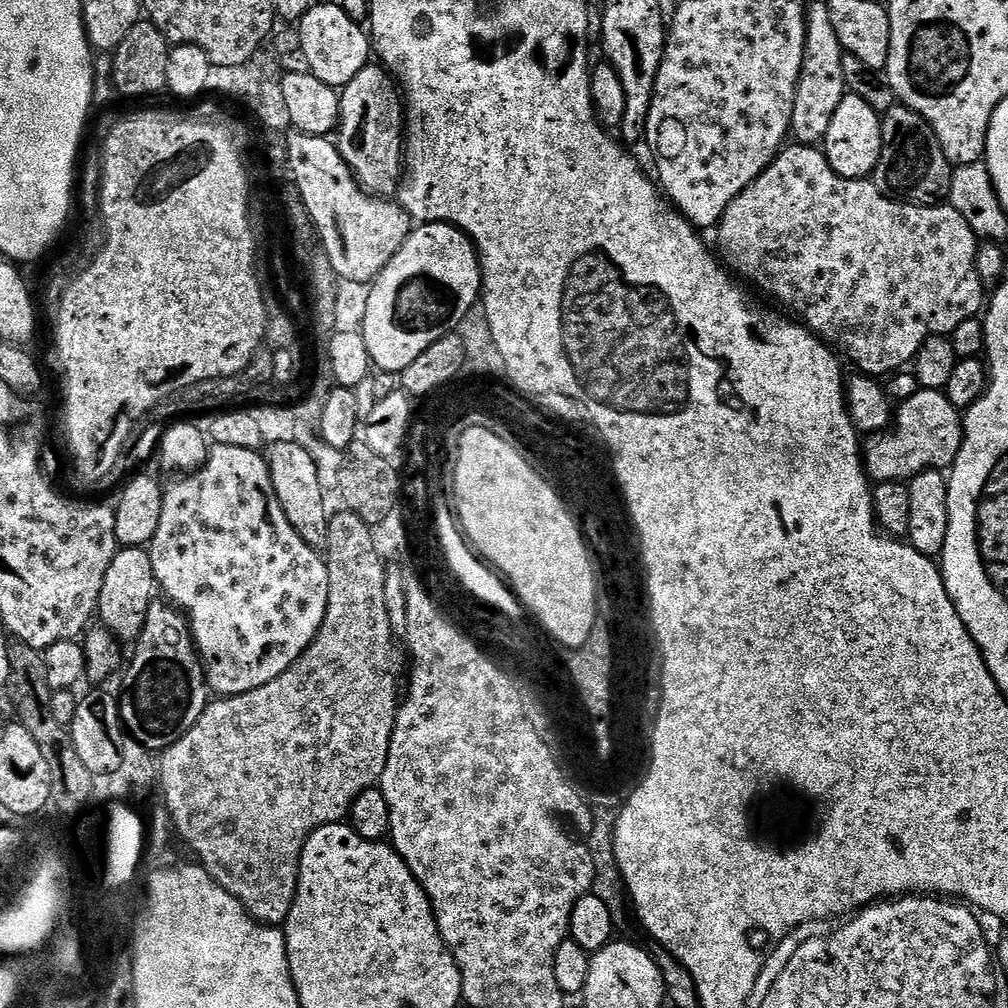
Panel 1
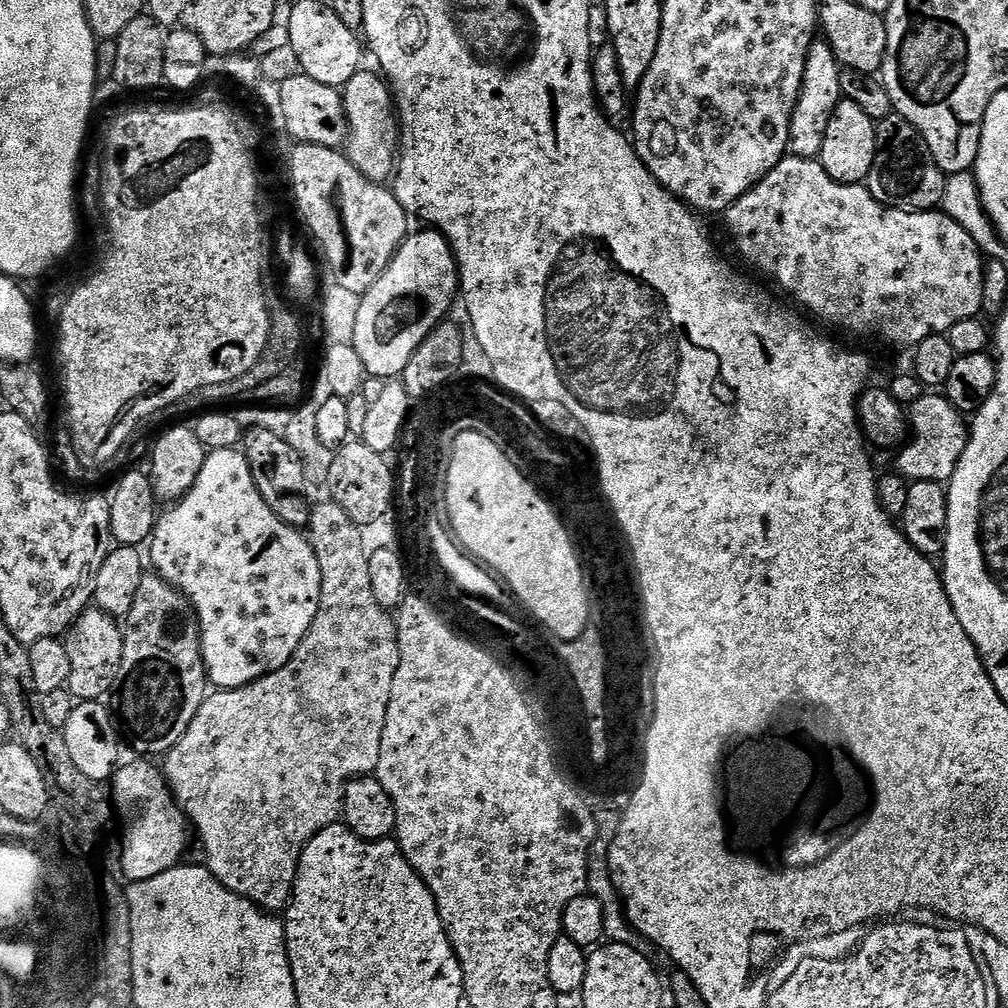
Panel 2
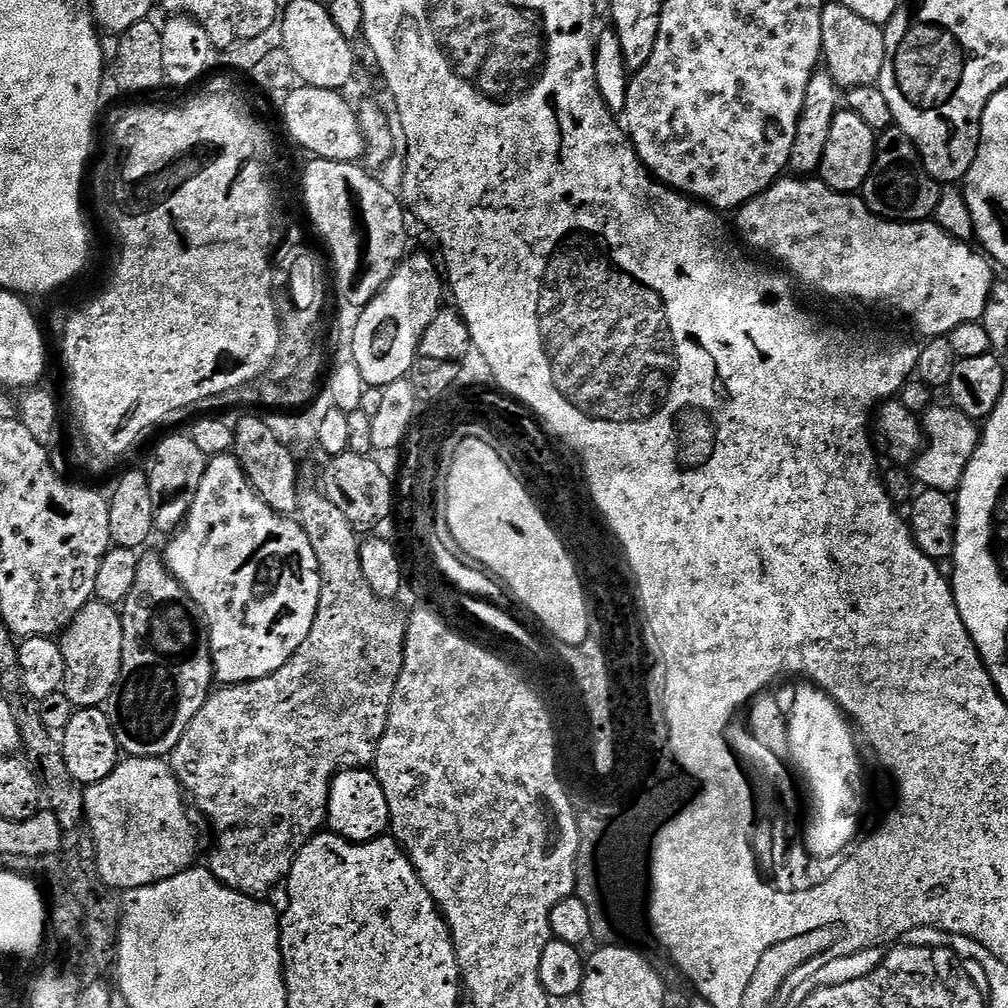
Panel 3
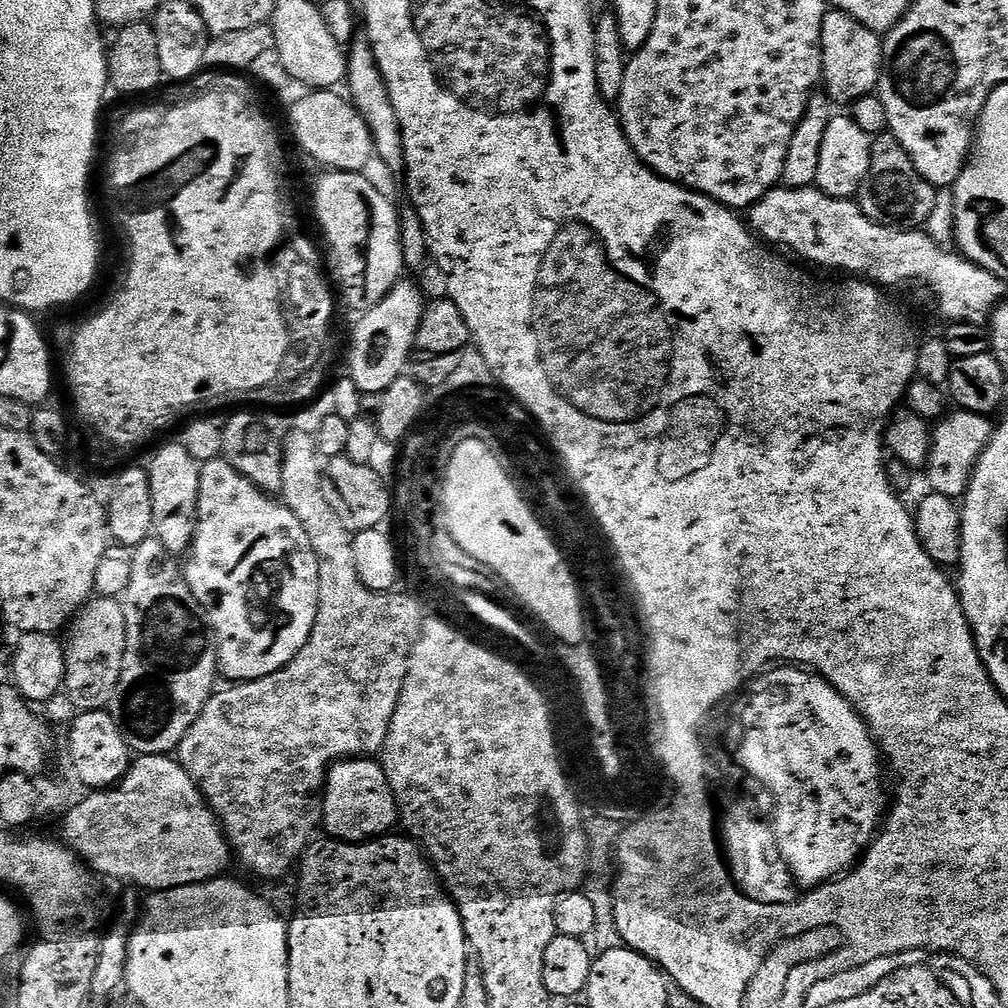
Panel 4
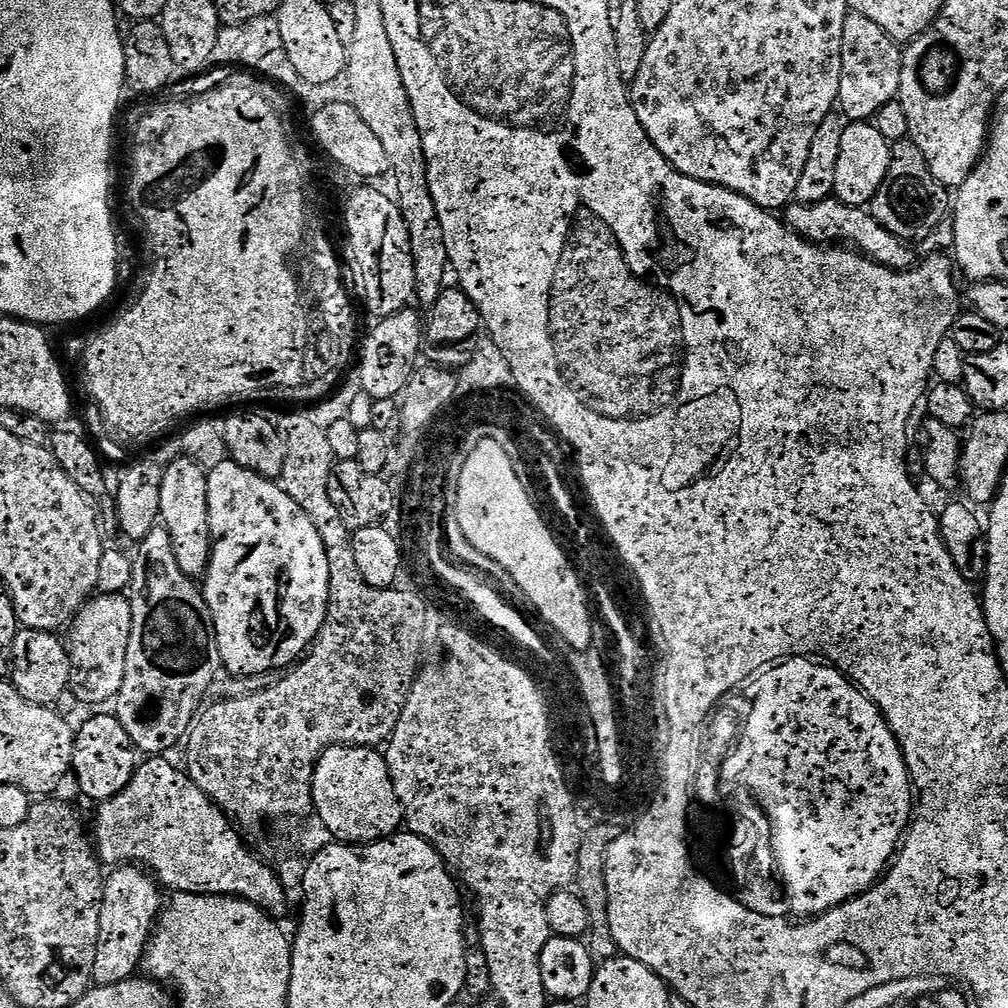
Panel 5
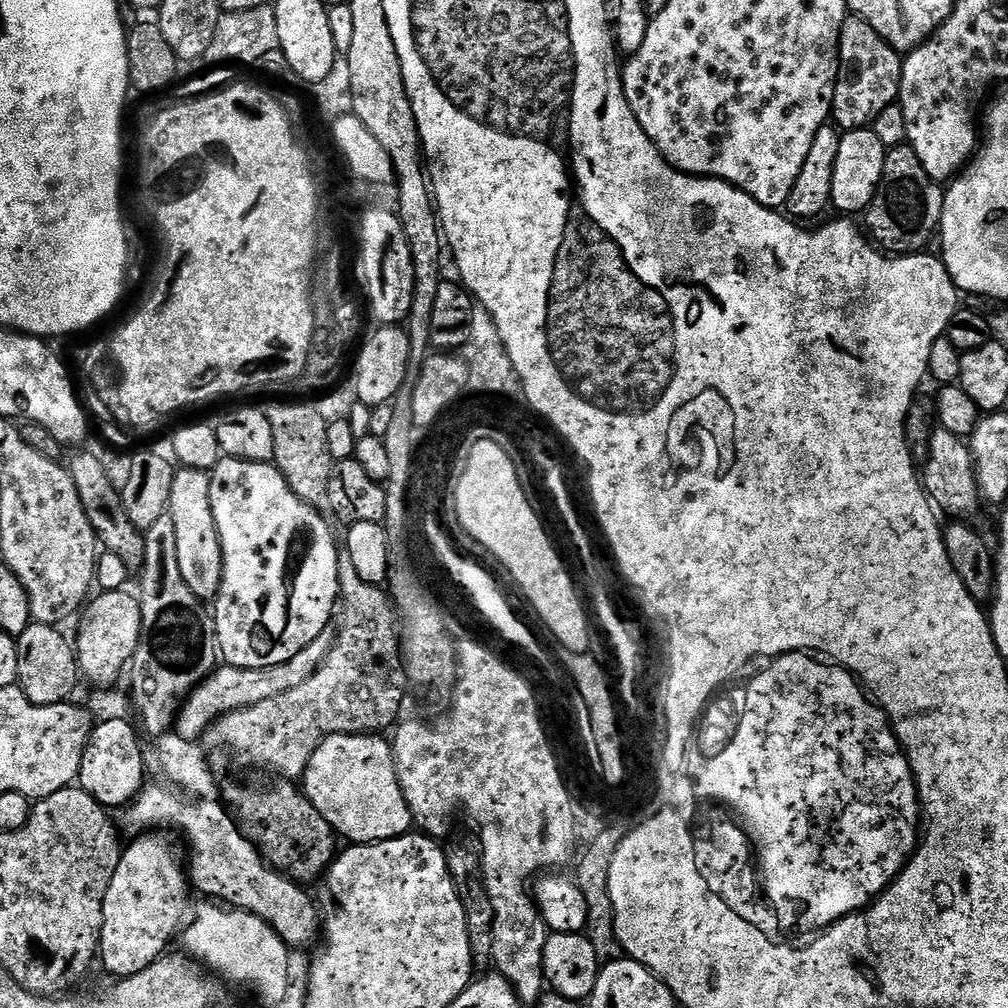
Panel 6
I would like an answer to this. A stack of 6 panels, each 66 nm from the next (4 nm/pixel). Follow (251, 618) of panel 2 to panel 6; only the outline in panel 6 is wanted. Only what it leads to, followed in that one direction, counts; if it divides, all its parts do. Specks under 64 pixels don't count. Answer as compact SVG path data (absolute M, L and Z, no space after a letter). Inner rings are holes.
M221 458L212 469L212 481L210 482L210 506L214 510L214 522L218 526L218 534L220 535L220 545L222 546L222 580L220 582L220 589L214 601L214 619L216 622L216 642L218 645L219 655L222 657L225 665L234 668L261 668L262 666L278 666L278 662L286 662L286 658L294 658L294 654L298 654L298 650L302 650L306 646L310 646L310 642L314 642L314 638L318 638L318 634L322 634L329 627L328 623L333 623L334 613L338 608L338 601L340 599L340 556L338 552L338 542L332 538L332 528L323 520L321 513L317 509L312 508L306 502L302 502L302 498L298 498L290 490L290 486L286 482L286 478L276 468L275 463L269 462L267 464L259 464L258 462L250 462L249 460L233 460L231 458Z

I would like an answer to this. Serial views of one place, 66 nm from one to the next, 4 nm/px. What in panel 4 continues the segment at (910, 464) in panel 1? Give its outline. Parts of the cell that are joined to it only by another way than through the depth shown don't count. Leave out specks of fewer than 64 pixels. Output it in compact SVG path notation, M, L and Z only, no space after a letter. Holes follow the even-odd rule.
M952 410L935 425L934 437L931 439L930 465L926 470L927 487L931 491L953 498L963 497L976 474L980 457L993 441L994 424L988 420L991 419L984 414Z

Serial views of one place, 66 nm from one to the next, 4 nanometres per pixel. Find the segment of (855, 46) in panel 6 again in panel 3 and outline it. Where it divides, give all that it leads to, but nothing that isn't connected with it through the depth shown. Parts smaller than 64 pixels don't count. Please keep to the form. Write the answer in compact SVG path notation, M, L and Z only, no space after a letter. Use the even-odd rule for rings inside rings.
M839 2L825 3L822 10L822 50L823 67L834 78L837 88L851 90L875 85L886 62L884 28L874 22L866 22L866 18L854 14L854 10Z

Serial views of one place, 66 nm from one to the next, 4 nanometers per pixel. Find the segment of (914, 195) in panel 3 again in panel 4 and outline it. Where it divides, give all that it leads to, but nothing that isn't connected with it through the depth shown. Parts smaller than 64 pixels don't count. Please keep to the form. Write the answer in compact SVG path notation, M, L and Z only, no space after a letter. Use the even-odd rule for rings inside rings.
M889 138L875 145L872 174L862 189L862 207L872 220L891 224L898 228L919 229L927 225L938 199L938 190L914 166L912 157L899 140Z

